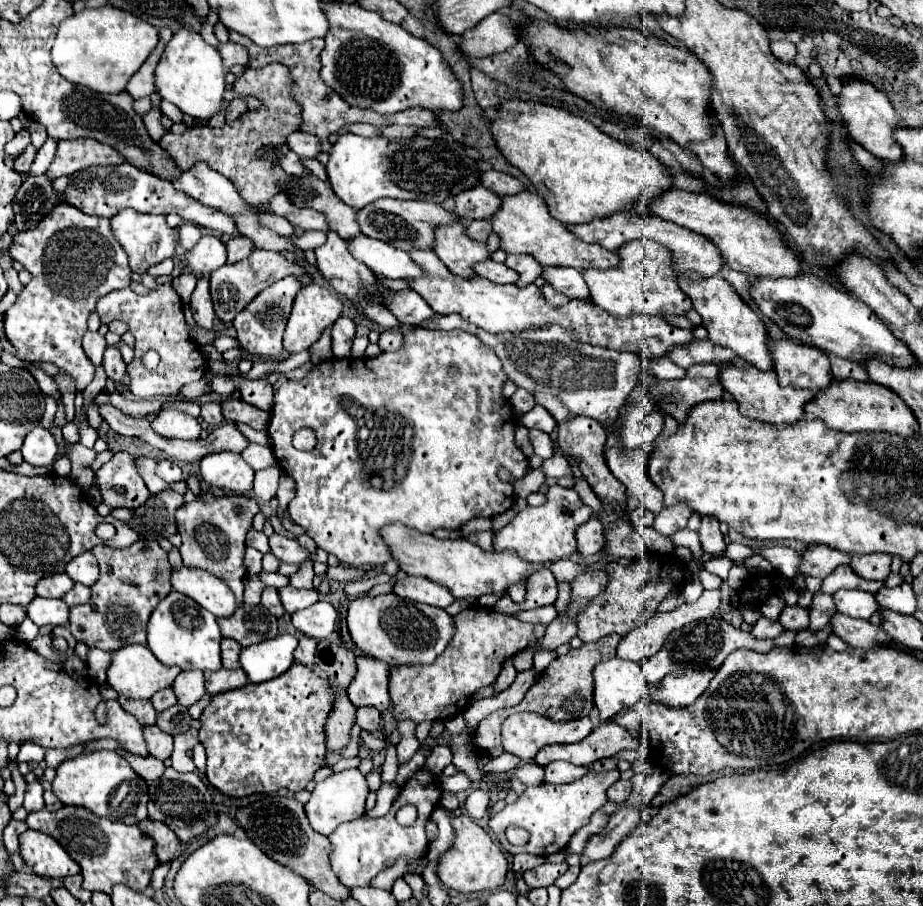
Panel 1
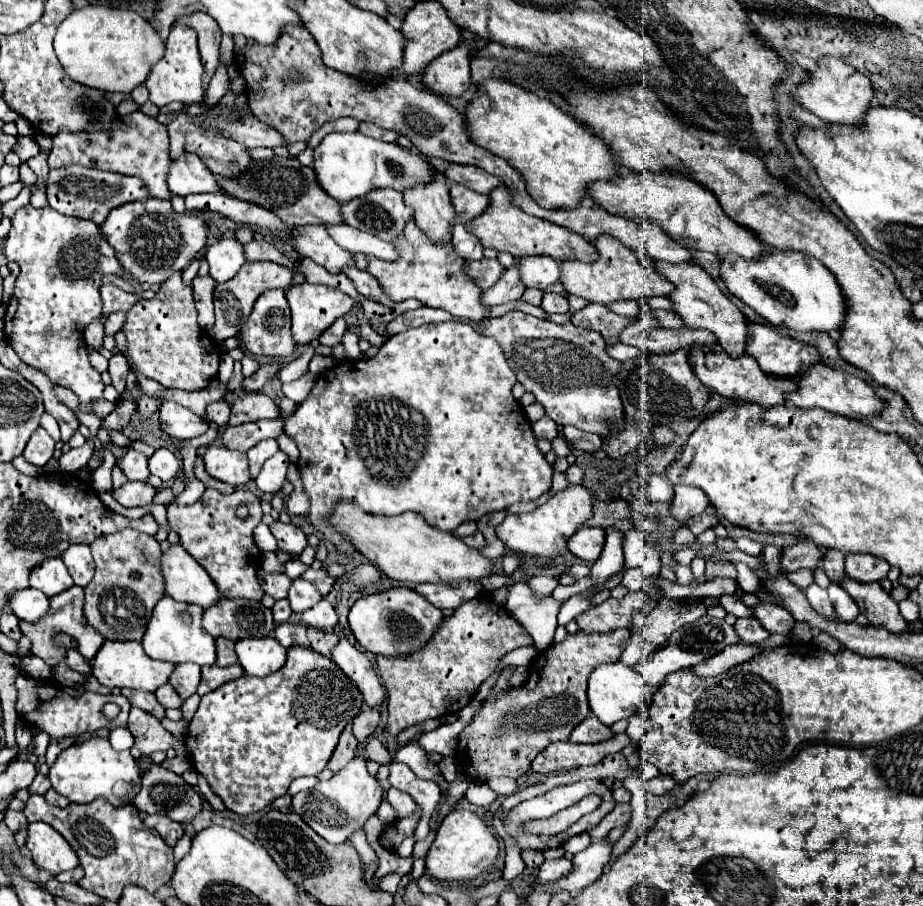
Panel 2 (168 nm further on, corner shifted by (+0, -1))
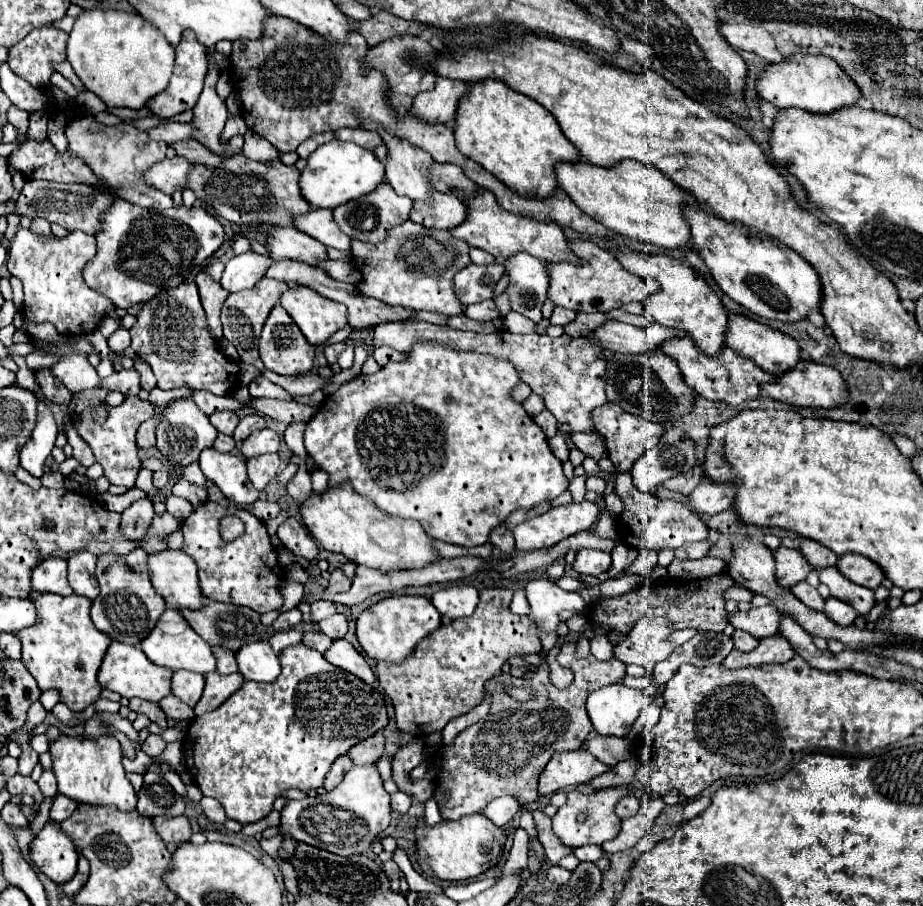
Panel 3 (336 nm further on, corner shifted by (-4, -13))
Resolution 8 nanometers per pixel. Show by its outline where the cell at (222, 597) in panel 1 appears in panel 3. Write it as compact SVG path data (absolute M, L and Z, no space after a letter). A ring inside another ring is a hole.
M164 549L148 555L148 571L154 589L170 607L202 607L204 595L198 587L196 563L182 549Z

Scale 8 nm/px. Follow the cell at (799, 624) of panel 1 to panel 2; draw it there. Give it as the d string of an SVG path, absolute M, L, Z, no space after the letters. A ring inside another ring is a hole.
M760 603L754 609L754 617L770 631L770 633L780 633L780 635L788 635L794 619L790 611L784 611L784 607L780 605L770 605L770 603Z

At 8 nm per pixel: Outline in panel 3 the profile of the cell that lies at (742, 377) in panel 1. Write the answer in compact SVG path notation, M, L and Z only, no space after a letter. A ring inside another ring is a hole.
M676 337L676 339L664 341L658 349L662 353L670 355L678 363L682 377L684 377L684 383L694 393L698 393L706 399L712 399L712 401L740 405L746 399L756 399L760 395L760 385L776 381L774 375L760 371L760 367L756 367L756 363L752 363L752 359L744 359L744 357L736 355L736 351L732 351L730 347L724 347L718 357L710 357L710 355L704 355L702 351L698 351L690 337Z

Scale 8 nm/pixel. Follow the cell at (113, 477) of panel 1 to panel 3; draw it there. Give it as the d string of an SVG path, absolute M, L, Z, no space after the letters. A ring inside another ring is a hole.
M144 497L134 501L124 513L122 513L122 523L120 523L120 531L126 539L130 541L140 541L146 535L146 529L150 527L154 517L154 507L152 507L152 499Z

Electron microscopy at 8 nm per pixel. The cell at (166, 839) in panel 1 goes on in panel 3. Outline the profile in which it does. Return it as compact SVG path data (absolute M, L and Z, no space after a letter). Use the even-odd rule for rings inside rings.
M160 817L154 819L154 827L158 831L158 835L162 837L162 841L166 843L166 849L170 853L176 851L176 847L184 841L190 839L192 829L190 829L190 821L188 817Z

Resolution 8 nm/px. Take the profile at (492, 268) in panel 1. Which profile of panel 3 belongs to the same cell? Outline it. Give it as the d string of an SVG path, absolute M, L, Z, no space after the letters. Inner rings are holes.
M490 263L490 265L474 265L460 269L454 275L454 293L462 305L480 303L492 297L496 283L504 273L504 265Z

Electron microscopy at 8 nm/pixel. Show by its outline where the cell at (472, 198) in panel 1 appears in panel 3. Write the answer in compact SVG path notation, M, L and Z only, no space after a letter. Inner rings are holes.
M446 193L432 195L432 203L416 203L410 211L410 221L420 223L428 229L452 229L466 219L466 205Z

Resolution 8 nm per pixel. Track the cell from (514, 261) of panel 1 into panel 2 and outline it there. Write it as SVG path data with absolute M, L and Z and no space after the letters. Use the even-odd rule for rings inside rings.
M514 263L512 267L506 269L506 273L500 277L500 281L484 291L482 301L486 305L502 305L508 301L516 301L524 293L524 285L520 283L520 265Z

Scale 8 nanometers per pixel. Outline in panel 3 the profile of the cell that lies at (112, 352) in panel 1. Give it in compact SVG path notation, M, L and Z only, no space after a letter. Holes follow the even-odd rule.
M122 369L100 381L100 387L106 391L120 391L122 395L138 395L140 375L136 369Z

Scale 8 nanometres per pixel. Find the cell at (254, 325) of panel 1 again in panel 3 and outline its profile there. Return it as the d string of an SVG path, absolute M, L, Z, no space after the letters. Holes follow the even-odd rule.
M276 305L270 313L270 317L266 319L266 325L262 329L262 337L260 337L260 357L266 365L268 371L274 371L278 375L288 375L288 377L298 377L304 375L308 371L312 371L314 367L314 357L316 357L316 347L312 347L302 331L296 327L296 323L292 321L292 317L280 307Z

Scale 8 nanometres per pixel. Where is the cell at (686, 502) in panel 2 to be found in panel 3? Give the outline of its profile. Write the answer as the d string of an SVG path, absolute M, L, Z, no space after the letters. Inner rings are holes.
M704 481L688 497L690 497L694 511L704 513L704 515L716 515L732 507L732 495L736 495L734 483Z

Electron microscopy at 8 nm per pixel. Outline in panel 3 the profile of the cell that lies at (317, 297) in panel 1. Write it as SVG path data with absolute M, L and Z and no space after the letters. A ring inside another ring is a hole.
M310 287L288 289L280 305L290 313L300 331L312 345L326 343L338 329L348 323L346 307L332 299L322 297Z

